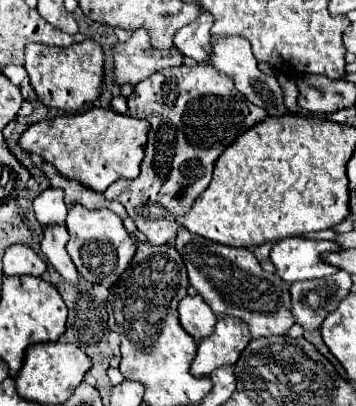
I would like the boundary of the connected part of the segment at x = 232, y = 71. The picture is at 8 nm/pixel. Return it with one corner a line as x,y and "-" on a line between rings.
225,37
225,39
215,39
215,41
211,39
211,45
213,45
213,53
211,53
209,63
213,67
217,67
219,71
227,73
233,79
237,91
241,95
245,95
247,101
251,101
257,107
263,107
273,117
283,117
289,113
285,107
285,101
283,101
283,89
279,87
279,81
273,75
265,75
263,71
259,71
247,39
243,39
243,37

